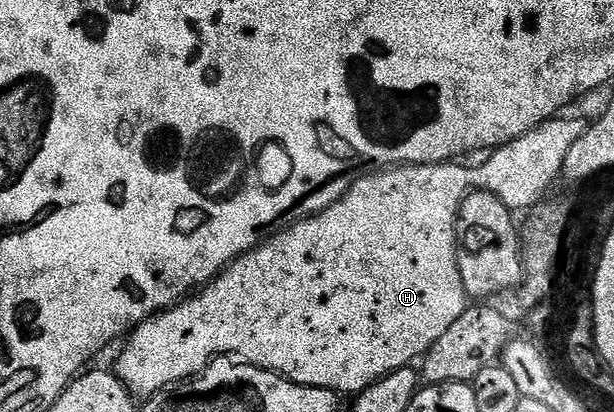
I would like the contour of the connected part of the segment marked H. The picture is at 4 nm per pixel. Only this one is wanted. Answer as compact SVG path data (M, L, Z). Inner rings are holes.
M565 117L550 118L548 122L543 123L536 130L519 136L505 146L496 147L486 157L490 158L486 162L479 163L474 170L468 170L467 167L461 166L465 164L452 161L436 162L426 166L406 164L366 173L353 183L353 187L338 202L331 204L331 208L319 212L314 218L305 218L290 226L288 230L280 231L268 240L262 241L248 254L242 254L240 258L229 263L208 286L198 289L196 293L178 302L177 305L153 315L152 318L146 318L144 322L137 325L128 335L127 343L129 342L129 347L125 350L125 359L115 367L116 373L121 381L129 387L130 391L145 390L144 392L149 392L154 388L172 388L178 382L184 382L186 378L193 378L209 367L210 362L215 358L236 356L238 359L248 362L251 366L258 366L264 370L273 370L277 374L282 374L284 378L290 378L295 384L335 390L341 396L346 396L345 394L356 396L367 389L369 385L375 384L397 369L402 369L404 366L424 359L429 349L439 340L439 336L443 336L443 332L447 332L447 328L451 328L451 324L455 324L455 320L459 320L459 316L463 316L463 312L467 309L467 295L463 288L463 280L459 276L459 264L457 263L457 213L461 207L461 201L472 190L486 190L495 196L499 196L499 200L503 200L503 204L507 204L509 210L514 212L532 210L538 202L550 193L548 190L552 188L553 181L557 177L559 179L562 177L567 152L571 152L571 144L575 144L575 140L579 140L579 136L583 136L583 132L589 130L590 123L588 121L584 122L581 118Z

